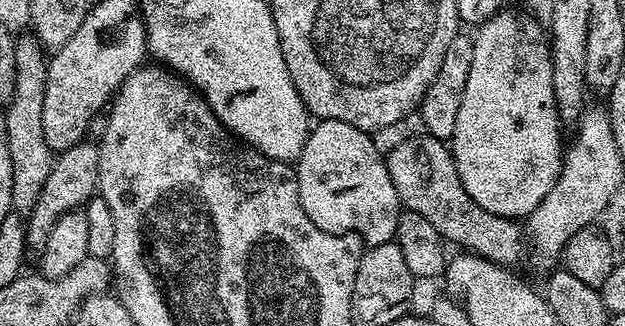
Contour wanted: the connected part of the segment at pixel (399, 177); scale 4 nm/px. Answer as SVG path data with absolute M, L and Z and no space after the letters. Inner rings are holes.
M420 135L408 141L399 141L386 154L387 170L399 196L399 204L406 212L429 219L442 235L444 242L451 241L460 250L474 253L495 265L515 267L525 257L525 229L518 220L493 215L473 203L469 191L457 175L457 163L450 148L435 137Z

